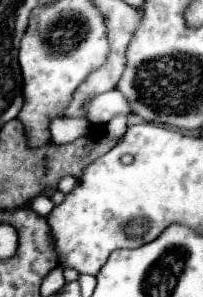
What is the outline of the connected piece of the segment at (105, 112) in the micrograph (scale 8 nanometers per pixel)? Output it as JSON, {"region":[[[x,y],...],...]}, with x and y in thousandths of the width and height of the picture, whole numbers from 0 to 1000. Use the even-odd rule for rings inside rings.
{"region":[[[576,300],[468,327],[429,360],[429,401],[458,421],[507,421],[507,414],[537,414],[576,387],[645,387],[645,380],[655,380],[655,367],[645,367],[635,340]]]}

